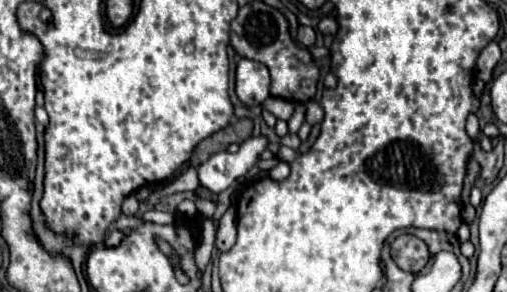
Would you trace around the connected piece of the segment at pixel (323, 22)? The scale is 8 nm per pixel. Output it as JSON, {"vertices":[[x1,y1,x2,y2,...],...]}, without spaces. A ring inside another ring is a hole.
{"vertices":[[329,16,322,17,317,26,317,30,323,32,323,34,337,34,338,29,337,21]]}

